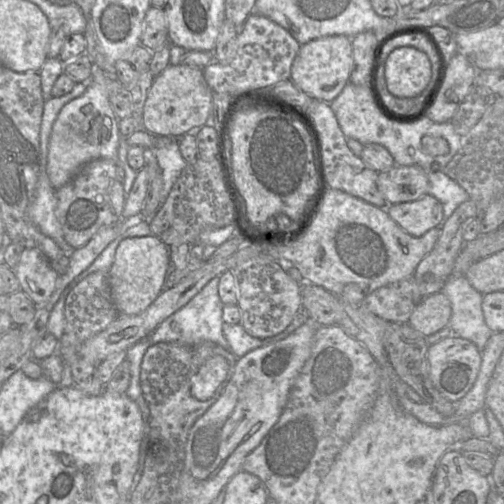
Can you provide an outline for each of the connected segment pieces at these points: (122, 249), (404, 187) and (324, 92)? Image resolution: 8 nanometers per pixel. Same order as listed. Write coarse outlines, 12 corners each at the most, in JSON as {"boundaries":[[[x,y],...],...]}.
{"boundaries":[[[122,240],[109,271],[119,315],[143,312],[165,288],[169,246]],[[419,165],[378,172],[388,205],[417,200],[429,191]],[[351,38],[300,46],[290,80],[331,103],[350,82]]]}

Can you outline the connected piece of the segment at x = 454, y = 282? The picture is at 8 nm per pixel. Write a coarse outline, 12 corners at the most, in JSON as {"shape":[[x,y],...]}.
{"shape":[[465,275],[441,292],[451,304],[449,327],[483,352],[493,334],[483,294]]}

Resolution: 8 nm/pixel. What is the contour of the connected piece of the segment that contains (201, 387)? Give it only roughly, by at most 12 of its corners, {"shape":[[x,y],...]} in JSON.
{"shape":[[225,357],[206,360],[191,380],[191,394],[204,401],[225,388]]}

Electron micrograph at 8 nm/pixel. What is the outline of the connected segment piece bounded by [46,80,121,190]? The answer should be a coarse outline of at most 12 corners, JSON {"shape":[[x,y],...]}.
{"shape":[[90,80],[52,127],[57,190],[86,163],[118,161],[119,121]]}

